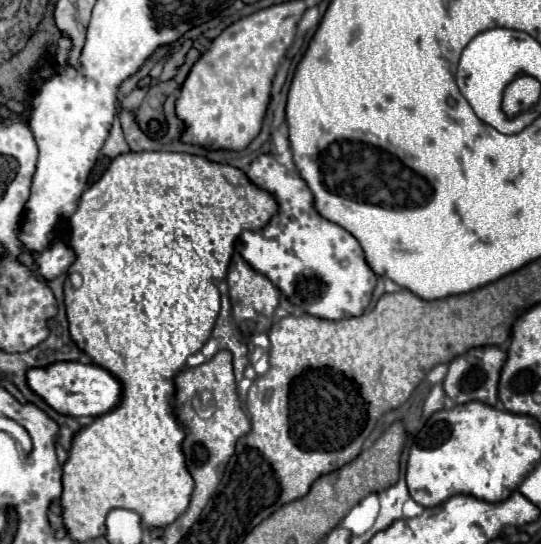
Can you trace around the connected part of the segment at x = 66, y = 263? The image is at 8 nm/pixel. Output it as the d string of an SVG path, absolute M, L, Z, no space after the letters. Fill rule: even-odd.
M60 237L52 243L52 247L48 251L42 253L34 253L36 261L40 263L40 271L38 275L44 279L54 279L60 273L66 273L66 269L70 267L74 255L72 249L68 247L66 241L62 241Z

